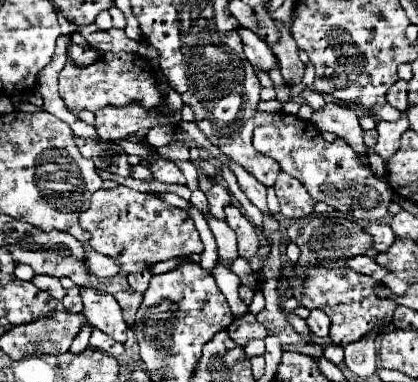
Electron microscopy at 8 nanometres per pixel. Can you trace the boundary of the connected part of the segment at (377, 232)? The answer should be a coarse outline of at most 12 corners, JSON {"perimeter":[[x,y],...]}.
{"perimeter":[[370,222],[364,230],[376,252],[386,252],[396,240],[384,222]]}

